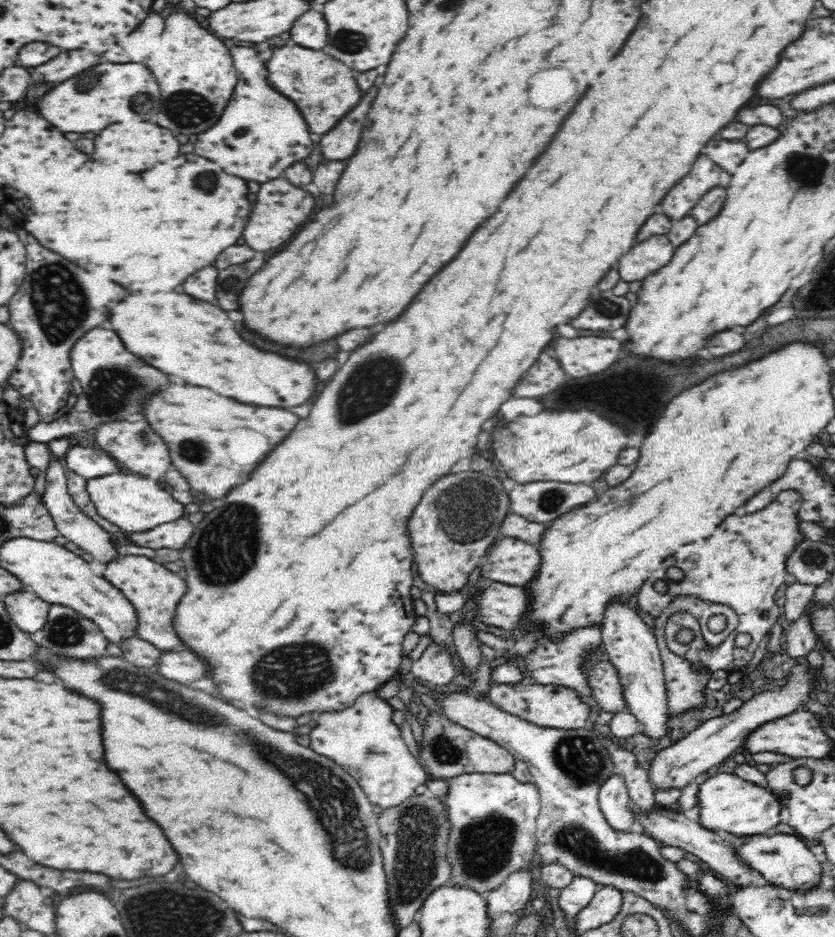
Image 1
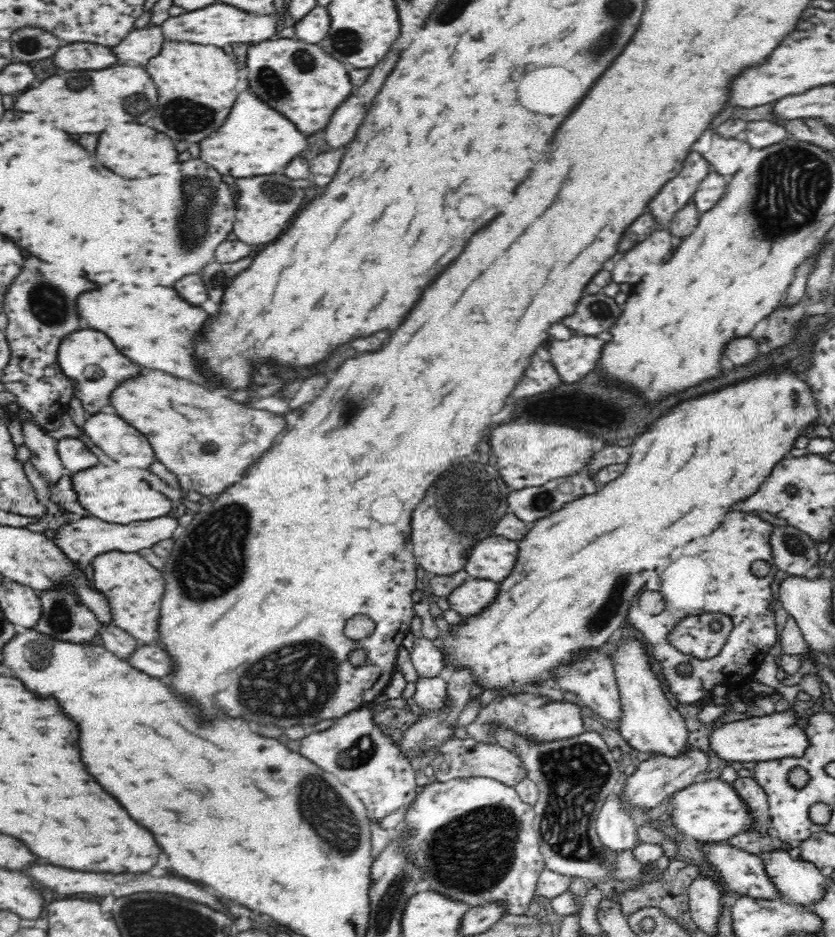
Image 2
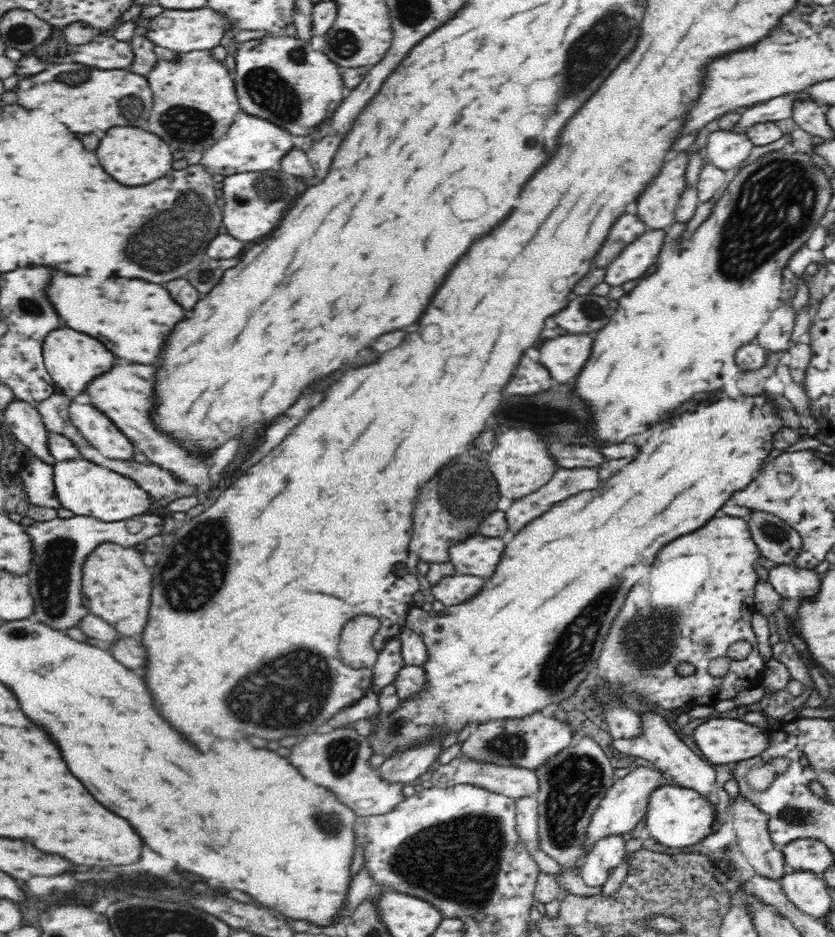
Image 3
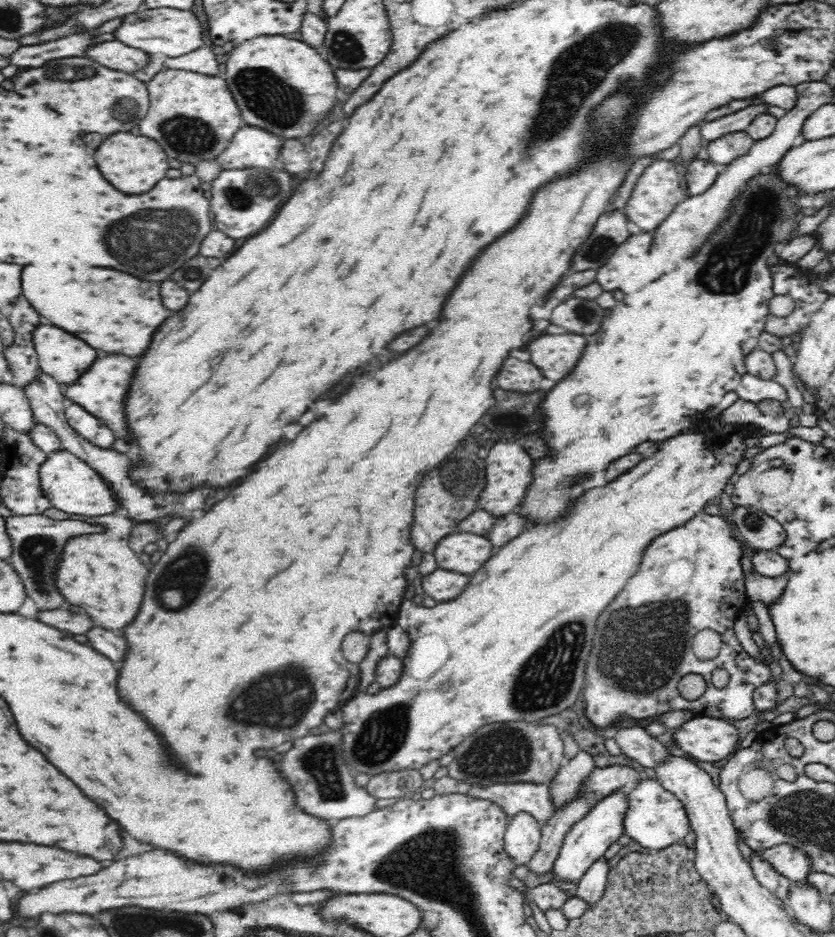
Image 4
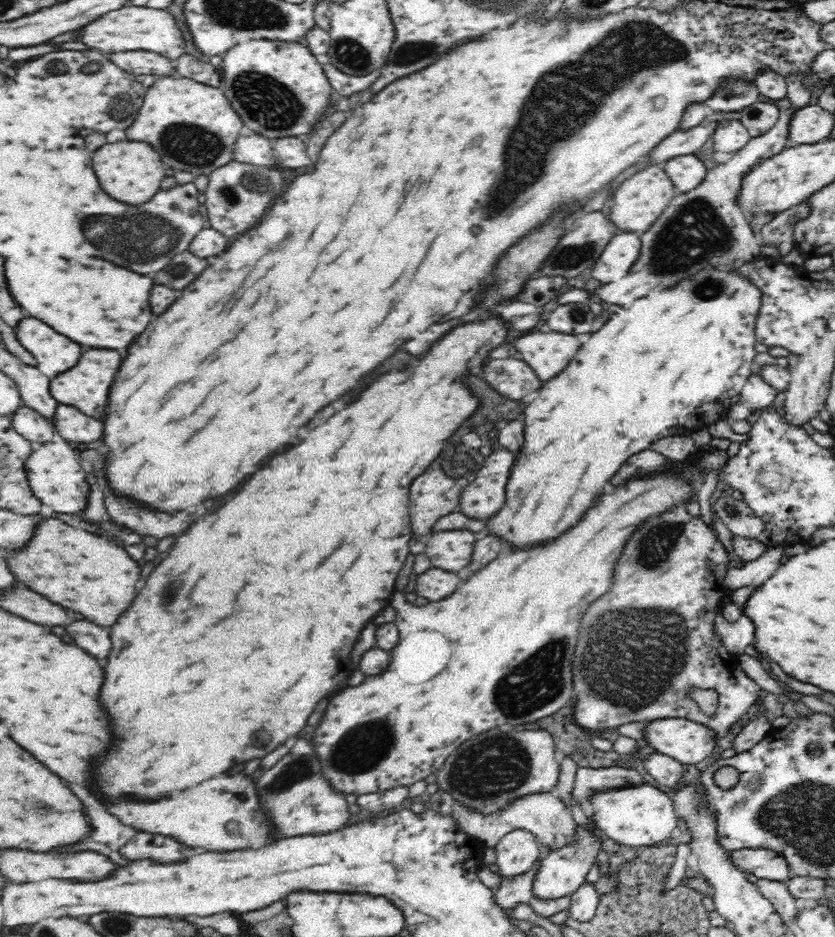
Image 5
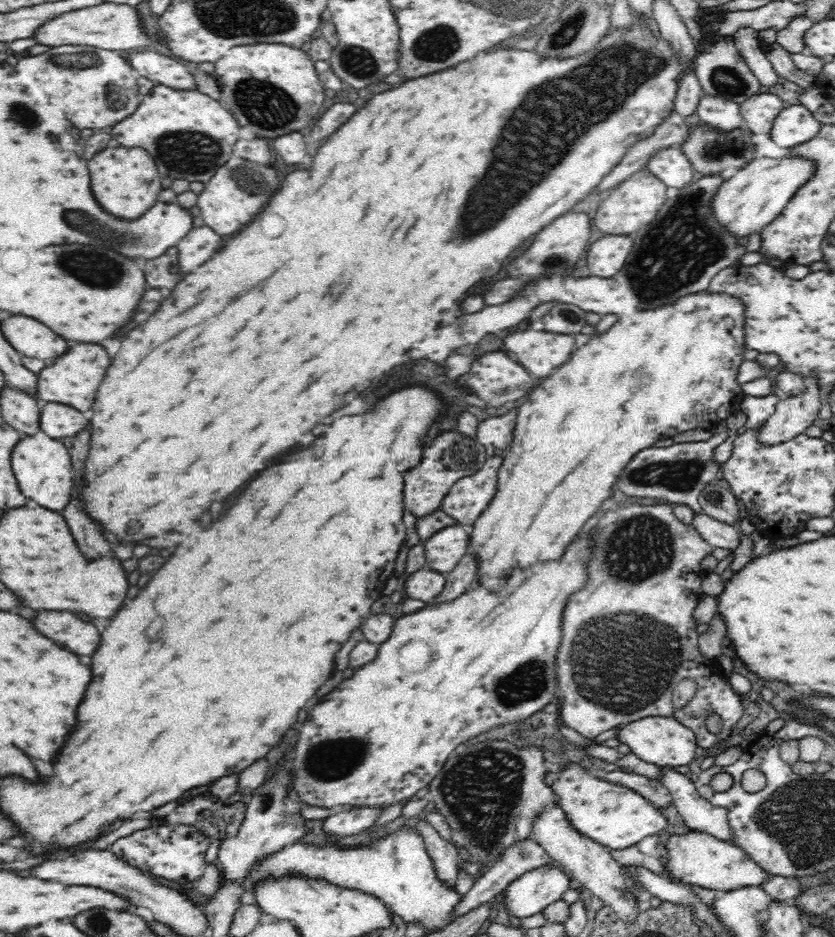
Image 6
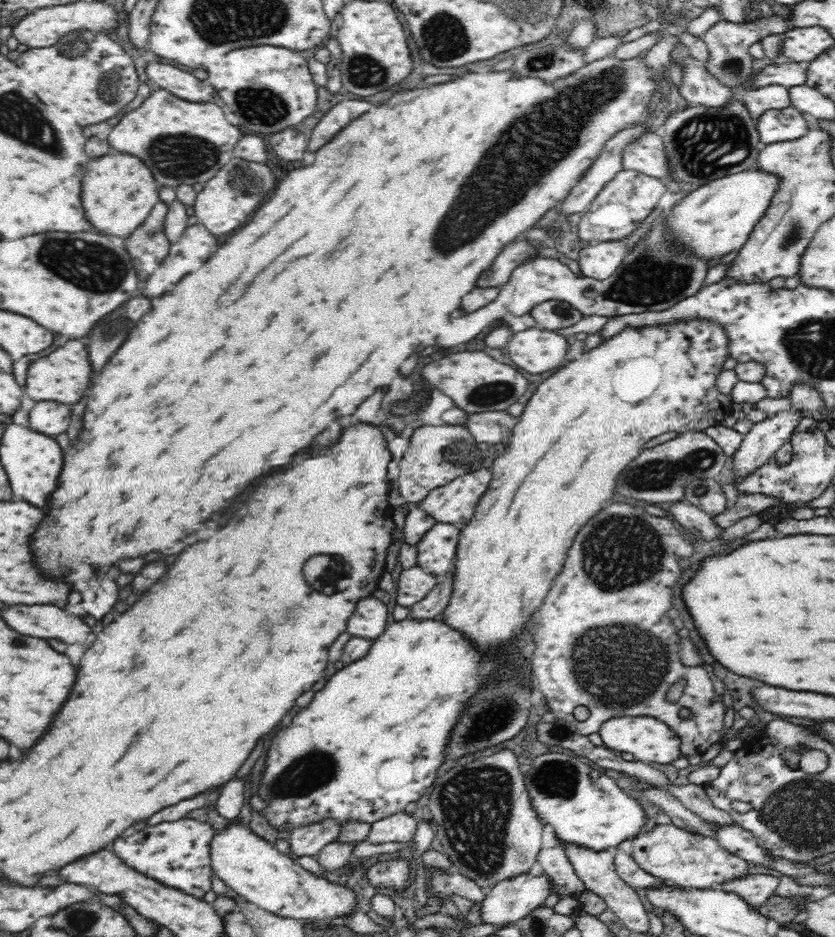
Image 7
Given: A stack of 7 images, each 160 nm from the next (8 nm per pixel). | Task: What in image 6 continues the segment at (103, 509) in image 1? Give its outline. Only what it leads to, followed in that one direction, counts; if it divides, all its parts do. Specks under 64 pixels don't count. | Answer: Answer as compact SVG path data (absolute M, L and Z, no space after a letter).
M44 431L36 436L23 436L12 452L13 472L18 479L20 489L24 496L37 502L39 506L50 510L64 510L72 500L74 478L72 478L71 450L62 442L50 438Z

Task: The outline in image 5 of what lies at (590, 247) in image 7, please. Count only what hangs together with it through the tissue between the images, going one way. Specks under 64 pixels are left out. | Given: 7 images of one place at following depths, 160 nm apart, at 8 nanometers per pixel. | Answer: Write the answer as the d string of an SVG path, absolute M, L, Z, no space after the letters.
M626 231L610 240L600 260L594 264L591 275L602 284L614 282L618 276L626 274L640 257L642 241L640 234Z

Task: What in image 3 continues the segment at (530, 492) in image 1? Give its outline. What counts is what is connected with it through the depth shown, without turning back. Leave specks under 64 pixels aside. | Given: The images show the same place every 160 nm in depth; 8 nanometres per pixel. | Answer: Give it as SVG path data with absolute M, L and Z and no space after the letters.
M576 468L570 470L568 474L562 474L558 470L544 486L512 501L505 512L508 527L518 532L523 526L548 512L557 502L576 496L578 492L594 490L594 488L600 488L596 470Z

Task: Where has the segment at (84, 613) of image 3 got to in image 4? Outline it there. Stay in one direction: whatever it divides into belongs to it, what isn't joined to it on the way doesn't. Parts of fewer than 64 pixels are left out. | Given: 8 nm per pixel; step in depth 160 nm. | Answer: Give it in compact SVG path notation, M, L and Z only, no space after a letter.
M12 514L7 518L8 533L11 534L15 550L9 559L10 565L23 579L30 606L44 610L58 610L66 606L66 600L58 588L58 570L66 546L80 536L106 532L104 524L92 524L82 520L52 520L43 514L20 516Z

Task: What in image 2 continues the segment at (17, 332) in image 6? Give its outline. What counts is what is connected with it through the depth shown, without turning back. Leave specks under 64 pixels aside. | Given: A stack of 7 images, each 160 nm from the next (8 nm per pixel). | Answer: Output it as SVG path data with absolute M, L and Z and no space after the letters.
M80 330L76 334L69 334L60 345L58 358L63 373L75 382L74 396L81 400L86 414L115 414L116 409L112 405L115 390L123 386L124 382L134 381L138 376L142 376L142 366L120 354L114 342L100 330Z

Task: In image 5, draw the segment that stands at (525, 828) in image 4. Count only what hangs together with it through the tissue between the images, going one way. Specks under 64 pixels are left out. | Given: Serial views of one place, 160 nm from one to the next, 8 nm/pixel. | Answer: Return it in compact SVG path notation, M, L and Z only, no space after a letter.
M523 828L505 834L494 846L498 876L502 879L525 873L537 861L539 845L536 835Z

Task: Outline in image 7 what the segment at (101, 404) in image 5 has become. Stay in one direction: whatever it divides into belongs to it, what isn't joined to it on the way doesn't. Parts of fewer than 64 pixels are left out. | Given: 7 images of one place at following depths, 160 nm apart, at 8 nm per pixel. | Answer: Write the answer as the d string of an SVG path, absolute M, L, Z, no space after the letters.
M70 340L66 342L64 348L60 346L58 350L30 362L24 390L30 400L54 401L72 406L72 404L78 404L86 396L92 376L94 376L94 368L90 364L88 346L82 344L80 340Z

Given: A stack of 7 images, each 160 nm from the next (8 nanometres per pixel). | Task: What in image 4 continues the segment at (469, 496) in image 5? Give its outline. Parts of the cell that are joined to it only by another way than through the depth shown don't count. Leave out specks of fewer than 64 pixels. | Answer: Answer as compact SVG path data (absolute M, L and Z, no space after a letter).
M496 442L492 450L488 452L486 470L488 470L488 488L482 494L480 508L486 508L486 511L496 514L506 514L514 511L516 506L520 506L527 496L528 490L534 483L534 458L528 454L528 450L518 444L518 442Z

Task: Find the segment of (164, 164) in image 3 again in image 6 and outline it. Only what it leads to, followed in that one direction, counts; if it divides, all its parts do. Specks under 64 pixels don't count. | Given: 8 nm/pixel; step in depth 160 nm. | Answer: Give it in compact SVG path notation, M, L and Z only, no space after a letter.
M126 146L106 148L88 159L88 172L98 202L106 210L122 218L138 218L157 201L174 202L177 198L177 192L171 187L162 189L156 162L144 148L126 148Z

